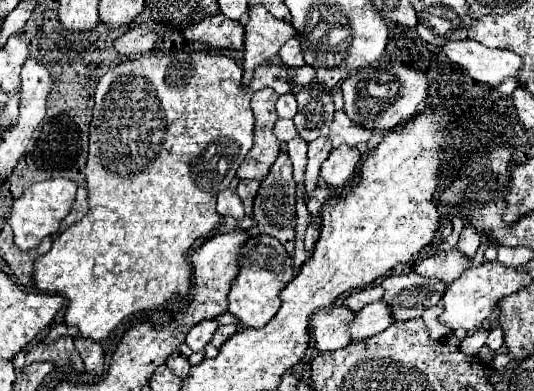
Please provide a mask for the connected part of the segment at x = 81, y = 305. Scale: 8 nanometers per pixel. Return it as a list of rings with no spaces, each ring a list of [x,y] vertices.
[[[177,52],[171,56],[155,56],[155,54],[145,54],[141,58],[133,58],[133,60],[125,60],[121,64],[117,64],[115,68],[111,68],[97,84],[95,90],[95,108],[93,108],[93,120],[91,120],[91,128],[89,128],[89,158],[85,164],[85,180],[87,180],[87,190],[89,194],[89,210],[85,214],[85,218],[77,224],[73,224],[71,228],[67,228],[63,234],[59,234],[53,240],[53,246],[47,254],[39,256],[35,262],[35,286],[43,292],[57,292],[67,300],[67,312],[65,312],[65,324],[69,326],[77,326],[79,334],[83,338],[93,338],[95,342],[101,342],[103,338],[109,336],[109,332],[121,324],[123,318],[135,314],[135,312],[143,312],[143,310],[151,310],[157,306],[165,306],[169,304],[169,308],[177,308],[183,306],[187,302],[189,296],[189,288],[191,288],[191,264],[189,264],[189,250],[193,246],[193,242],[201,236],[209,236],[217,226],[223,224],[223,218],[217,214],[215,210],[215,200],[219,196],[219,192],[223,192],[229,182],[233,180],[239,164],[245,160],[247,152],[253,146],[253,112],[249,108],[249,100],[251,96],[261,90],[261,88],[273,88],[277,94],[287,94],[293,88],[293,82],[289,84],[289,70],[281,64],[281,62],[267,62],[261,64],[249,86],[242,84],[243,68],[239,66],[239,62],[235,58],[223,56],[223,54],[205,54],[205,52],[195,52],[195,54],[187,54],[187,52]]]

